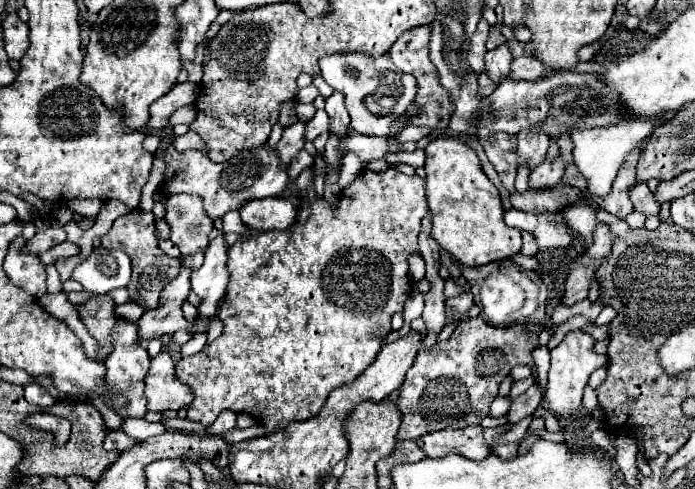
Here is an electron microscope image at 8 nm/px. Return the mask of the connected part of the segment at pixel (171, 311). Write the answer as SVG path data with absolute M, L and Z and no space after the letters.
M182 267L180 275L166 283L164 293L162 293L162 307L158 311L146 311L138 319L138 339L150 341L162 335L172 335L174 331L180 329L190 329L192 333L204 333L206 331L206 321L196 317L194 323L186 321L182 315L182 303L186 301L190 293L190 269Z

